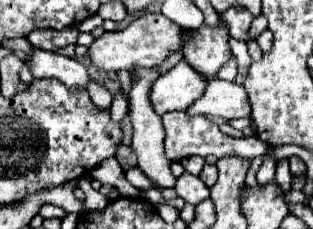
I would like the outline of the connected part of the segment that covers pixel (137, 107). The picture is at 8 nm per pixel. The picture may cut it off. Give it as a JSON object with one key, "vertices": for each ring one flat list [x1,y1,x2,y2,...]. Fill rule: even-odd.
{"vertices":[[135,68,135,72,139,74,139,82,133,84,129,100,131,100,131,108,129,108,129,116,133,122,133,150,137,154,137,162,139,168,151,178,155,180,159,186,175,186,175,176,169,170,169,160,163,152,163,138,165,138,165,130,163,130,163,122,161,118,153,112,151,102,149,102,149,90,151,90,151,82,157,78,157,74,149,68]]}

